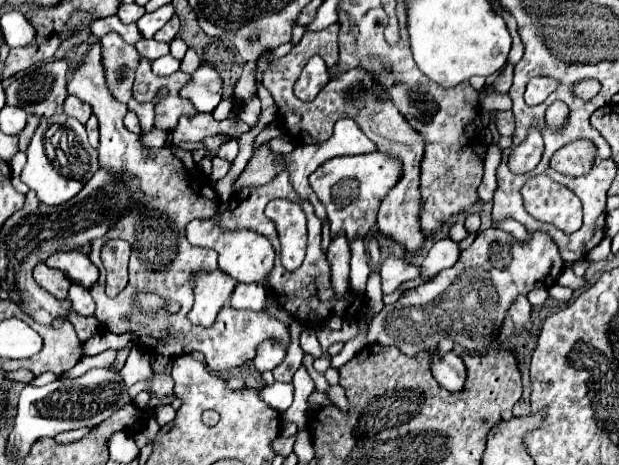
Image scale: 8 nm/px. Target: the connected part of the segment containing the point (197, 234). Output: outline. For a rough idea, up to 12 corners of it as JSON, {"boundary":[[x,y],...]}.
{"boundary":[[222,203],[188,223],[194,247],[218,253],[238,283],[262,283],[274,265],[270,241],[250,229],[224,229]]}

